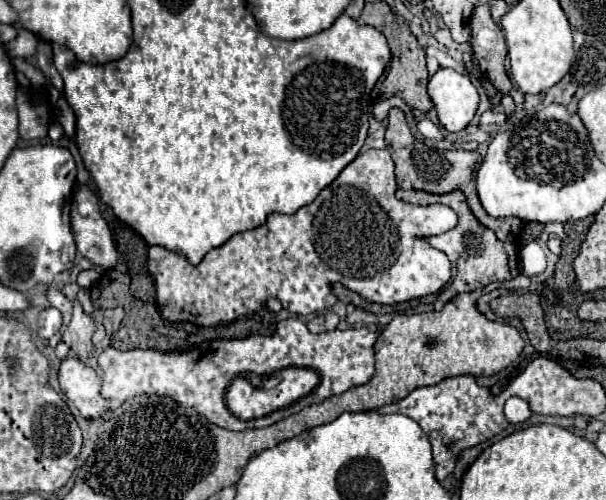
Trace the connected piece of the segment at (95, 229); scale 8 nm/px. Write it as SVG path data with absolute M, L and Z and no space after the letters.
M79 185L79 195L75 199L75 205L81 199L93 203L93 211L89 215L81 215L77 207L71 207L71 227L73 227L77 251L83 257L87 257L93 265L111 269L119 261L119 251L115 247L107 221L99 213L97 197L85 185Z

